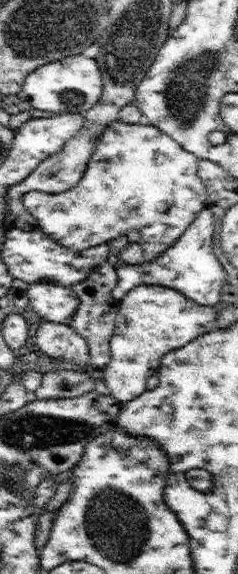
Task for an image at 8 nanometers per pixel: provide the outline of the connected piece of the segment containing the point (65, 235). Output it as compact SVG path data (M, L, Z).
M114 120L95 141L92 157L88 159L84 176L76 188L66 191L64 195L44 195L36 199L32 215L42 219L42 232L72 251L84 251L109 243L130 230L136 230L140 236L131 241L125 258L130 264L141 264L171 248L192 224L198 212L206 207L208 193L198 176L198 167L199 158L196 155L157 127Z

